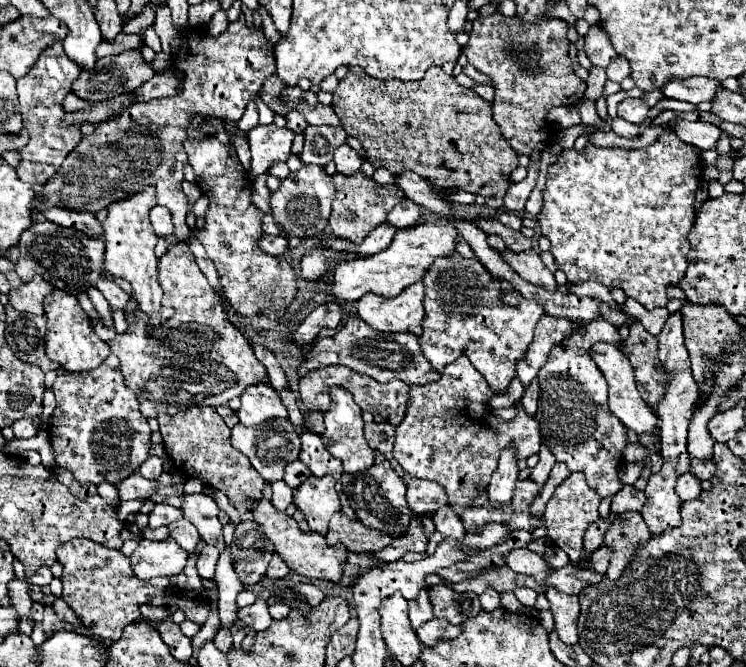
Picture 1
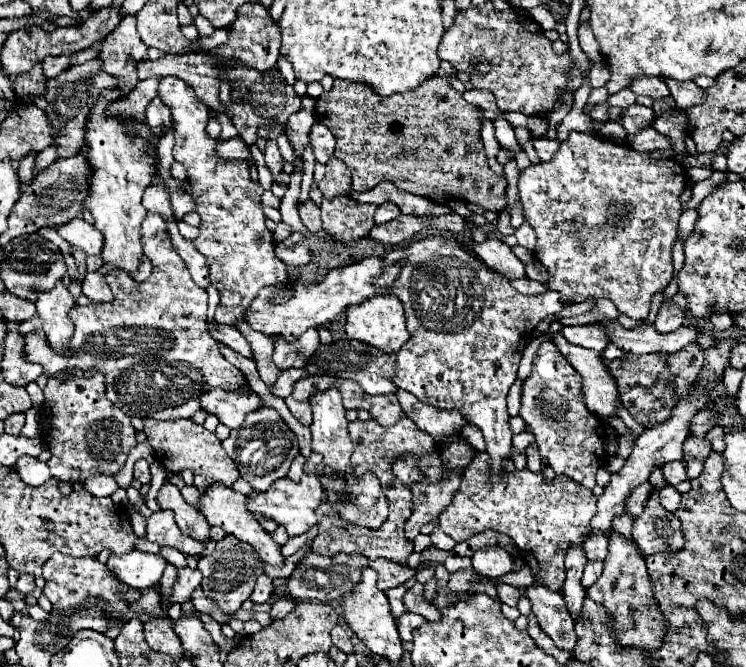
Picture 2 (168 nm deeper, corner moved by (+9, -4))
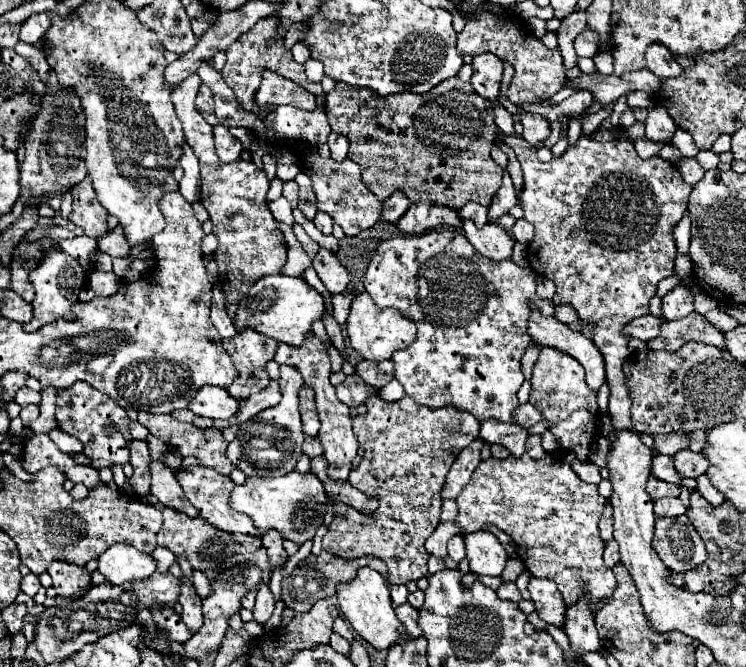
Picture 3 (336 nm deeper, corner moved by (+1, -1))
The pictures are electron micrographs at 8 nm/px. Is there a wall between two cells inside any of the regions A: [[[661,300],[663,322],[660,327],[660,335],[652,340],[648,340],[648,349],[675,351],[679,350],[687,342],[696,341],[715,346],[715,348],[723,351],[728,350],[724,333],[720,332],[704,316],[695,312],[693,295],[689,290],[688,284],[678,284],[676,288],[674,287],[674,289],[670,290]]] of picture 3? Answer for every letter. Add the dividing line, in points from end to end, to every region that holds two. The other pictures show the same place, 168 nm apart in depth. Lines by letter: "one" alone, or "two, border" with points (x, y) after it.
A: two, border (694, 312), (692, 311), (679, 319), (663, 320)

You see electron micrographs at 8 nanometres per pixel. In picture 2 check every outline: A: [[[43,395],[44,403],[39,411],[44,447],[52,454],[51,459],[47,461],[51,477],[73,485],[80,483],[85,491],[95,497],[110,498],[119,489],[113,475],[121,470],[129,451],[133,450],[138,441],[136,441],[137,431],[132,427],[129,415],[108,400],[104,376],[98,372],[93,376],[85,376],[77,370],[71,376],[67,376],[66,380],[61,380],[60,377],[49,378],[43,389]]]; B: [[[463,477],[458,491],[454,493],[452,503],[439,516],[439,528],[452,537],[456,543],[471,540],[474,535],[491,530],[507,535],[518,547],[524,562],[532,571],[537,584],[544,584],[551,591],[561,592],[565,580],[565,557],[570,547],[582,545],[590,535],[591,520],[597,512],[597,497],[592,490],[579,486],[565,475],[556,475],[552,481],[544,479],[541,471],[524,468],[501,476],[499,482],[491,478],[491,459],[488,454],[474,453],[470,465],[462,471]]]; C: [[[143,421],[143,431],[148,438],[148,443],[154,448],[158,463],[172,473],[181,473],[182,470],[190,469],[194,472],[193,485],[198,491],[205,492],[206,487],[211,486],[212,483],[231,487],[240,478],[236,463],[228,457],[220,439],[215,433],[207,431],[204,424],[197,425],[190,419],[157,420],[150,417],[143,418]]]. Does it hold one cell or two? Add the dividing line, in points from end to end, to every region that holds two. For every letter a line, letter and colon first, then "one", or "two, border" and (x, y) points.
A: two, border (112, 476), (101, 473), (92, 474), (82, 485)
B: one
C: one

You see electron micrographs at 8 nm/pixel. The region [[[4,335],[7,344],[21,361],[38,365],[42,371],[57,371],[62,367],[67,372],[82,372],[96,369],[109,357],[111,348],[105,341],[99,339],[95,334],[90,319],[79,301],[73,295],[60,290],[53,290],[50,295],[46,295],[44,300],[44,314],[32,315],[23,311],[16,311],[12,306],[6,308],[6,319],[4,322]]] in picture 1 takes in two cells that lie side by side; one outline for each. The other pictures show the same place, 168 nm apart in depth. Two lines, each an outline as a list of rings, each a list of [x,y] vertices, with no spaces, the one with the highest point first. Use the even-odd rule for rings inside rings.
[[[53,290],[44,300],[46,316],[45,346],[51,361],[62,365],[67,372],[82,372],[96,369],[109,357],[111,348],[95,334],[90,319],[79,301],[73,295],[60,290]]]
[[[12,306],[6,308],[4,335],[7,344],[21,361],[38,365],[42,371],[57,371],[62,365],[51,361],[45,346],[46,316],[32,315],[16,311]]]

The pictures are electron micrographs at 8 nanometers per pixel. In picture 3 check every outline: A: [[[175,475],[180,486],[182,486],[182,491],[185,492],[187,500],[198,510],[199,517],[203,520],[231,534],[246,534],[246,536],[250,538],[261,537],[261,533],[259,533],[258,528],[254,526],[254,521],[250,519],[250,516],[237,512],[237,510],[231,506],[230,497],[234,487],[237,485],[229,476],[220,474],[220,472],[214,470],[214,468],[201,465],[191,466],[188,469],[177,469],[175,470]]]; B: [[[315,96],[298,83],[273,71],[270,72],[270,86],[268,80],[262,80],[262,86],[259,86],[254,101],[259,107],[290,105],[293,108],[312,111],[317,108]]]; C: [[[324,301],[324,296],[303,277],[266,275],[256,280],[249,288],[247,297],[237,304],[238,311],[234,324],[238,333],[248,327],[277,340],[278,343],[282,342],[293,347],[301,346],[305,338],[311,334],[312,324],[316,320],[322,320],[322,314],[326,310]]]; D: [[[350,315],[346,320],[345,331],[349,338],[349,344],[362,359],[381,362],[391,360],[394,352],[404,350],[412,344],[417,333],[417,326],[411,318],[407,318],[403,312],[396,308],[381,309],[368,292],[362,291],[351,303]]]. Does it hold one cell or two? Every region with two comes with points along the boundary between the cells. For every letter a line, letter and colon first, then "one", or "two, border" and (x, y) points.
A: one
B: one
C: one
D: one

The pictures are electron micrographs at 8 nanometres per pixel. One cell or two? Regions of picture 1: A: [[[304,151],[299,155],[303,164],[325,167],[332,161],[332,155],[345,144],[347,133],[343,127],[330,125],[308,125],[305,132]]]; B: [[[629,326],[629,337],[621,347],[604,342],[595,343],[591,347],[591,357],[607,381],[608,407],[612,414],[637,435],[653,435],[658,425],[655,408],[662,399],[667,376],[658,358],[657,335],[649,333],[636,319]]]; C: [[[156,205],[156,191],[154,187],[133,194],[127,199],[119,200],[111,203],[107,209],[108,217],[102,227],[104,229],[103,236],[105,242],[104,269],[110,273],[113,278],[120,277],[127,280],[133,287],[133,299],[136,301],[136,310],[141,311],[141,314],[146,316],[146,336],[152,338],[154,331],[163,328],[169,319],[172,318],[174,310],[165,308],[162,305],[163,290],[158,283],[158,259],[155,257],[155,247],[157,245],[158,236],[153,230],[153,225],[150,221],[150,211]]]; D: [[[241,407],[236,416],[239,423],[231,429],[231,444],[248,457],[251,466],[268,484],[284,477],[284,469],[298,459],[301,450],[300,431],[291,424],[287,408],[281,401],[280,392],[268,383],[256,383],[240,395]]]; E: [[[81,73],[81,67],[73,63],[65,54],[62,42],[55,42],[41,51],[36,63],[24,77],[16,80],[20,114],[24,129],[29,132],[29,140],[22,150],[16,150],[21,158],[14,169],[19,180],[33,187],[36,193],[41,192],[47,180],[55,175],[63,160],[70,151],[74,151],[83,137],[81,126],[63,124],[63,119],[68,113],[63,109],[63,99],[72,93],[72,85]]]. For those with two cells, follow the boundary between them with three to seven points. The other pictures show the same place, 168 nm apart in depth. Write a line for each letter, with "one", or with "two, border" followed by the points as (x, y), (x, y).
A: one
B: two, border (620, 347), (620, 350), (630, 362), (636, 389), (640, 396), (654, 408)
C: one
D: two, border (287, 420), (271, 418), (255, 426), (239, 423)
E: one

